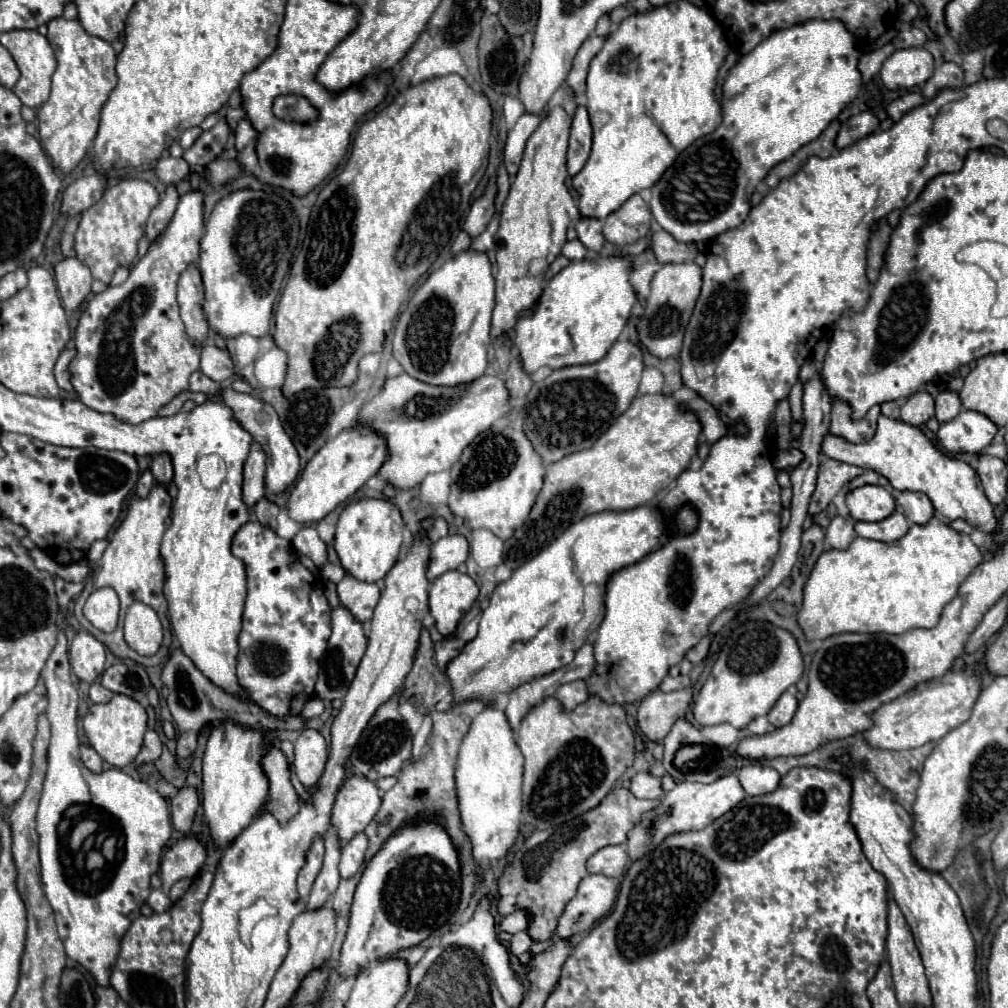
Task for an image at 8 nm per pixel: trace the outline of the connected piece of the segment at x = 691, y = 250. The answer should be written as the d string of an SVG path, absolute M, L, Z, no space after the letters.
M657 229L653 233L653 253L659 263L685 263L695 261L699 251L695 243L679 243L671 233Z

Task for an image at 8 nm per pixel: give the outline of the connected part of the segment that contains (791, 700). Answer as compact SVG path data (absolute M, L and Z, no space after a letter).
M785 691L785 693L779 697L779 701L775 703L775 707L767 713L767 719L769 719L775 727L783 727L783 725L787 725L787 723L793 719L795 711L797 711L797 699L795 699L789 691Z

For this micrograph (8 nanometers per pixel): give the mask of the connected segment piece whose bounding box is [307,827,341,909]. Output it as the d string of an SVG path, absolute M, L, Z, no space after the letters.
M331 827L325 837L325 861L319 877L313 883L313 891L309 895L307 909L319 909L329 903L329 897L335 893L341 877L339 877L339 857L341 857L341 845L337 829Z

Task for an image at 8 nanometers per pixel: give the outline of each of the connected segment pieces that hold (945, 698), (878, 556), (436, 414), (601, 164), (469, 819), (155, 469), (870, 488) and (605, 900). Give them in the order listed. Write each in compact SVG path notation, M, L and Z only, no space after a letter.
M973 665L951 669L943 677L919 683L899 699L879 707L873 713L873 729L865 731L865 739L877 749L911 749L929 741L939 741L951 729L959 727L971 717L971 709L981 691L981 673Z
M931 517L925 525L911 525L907 535L893 543L881 543L857 537L849 549L825 551L803 589L803 607L797 615L807 639L827 639L837 633L905 633L917 627L935 627L943 607L957 595L959 585L983 561L979 547L967 537L959 535L947 523Z
M403 373L395 379L385 381L383 391L363 407L357 423L371 425L379 433L383 433L389 443L389 461L383 463L383 467L379 469L379 475L385 477L393 487L411 489L411 487L419 485L427 475L451 469L455 465L455 459L459 459L459 455L463 453L463 449L479 433L487 431L497 419L505 417L509 411L511 411L509 391L507 391L503 379L499 379L495 375L481 375L479 379L475 379L471 383L461 383L455 387L435 387L435 385L423 383L423 381Z
M671 1L645 13L629 15L617 31L605 37L603 49L591 59L587 73L587 111L593 125L593 149L585 167L573 177L573 187L579 191L581 217L605 219L631 195L653 187L675 157L695 139L719 127L723 115L719 101L715 101L715 87L729 51L717 19L705 7L689 1Z
M485 707L471 721L471 727L459 749L455 781L463 831L473 843L475 861L481 867L487 867L491 859L501 859L515 843L521 821L523 755L515 743L513 729L503 711Z
M159 453L153 457L153 463L151 463L151 473L155 477L157 483L171 483L173 481L173 465L171 465L171 457L167 453Z
M863 485L847 493L849 515L855 521L883 521L895 511L893 495L879 485Z
M587 875L581 879L577 895L567 903L559 919L555 937L569 939L575 933L591 929L595 921L603 919L617 899L617 883L605 875Z

